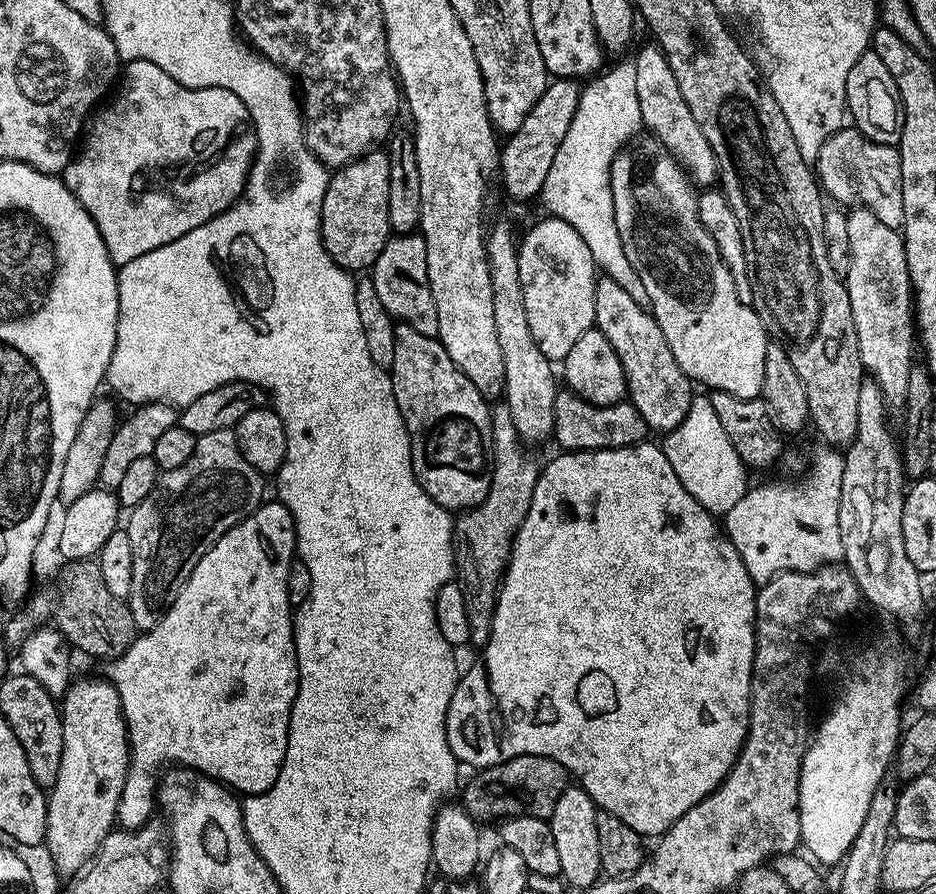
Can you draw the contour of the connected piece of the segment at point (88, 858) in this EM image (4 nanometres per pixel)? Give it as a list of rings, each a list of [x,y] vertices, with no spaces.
[[[84,676],[81,680],[73,679],[69,683],[68,688],[64,691],[62,703],[60,704],[60,717],[62,718],[62,763],[58,769],[58,782],[54,782],[54,786],[47,793],[48,817],[46,818],[46,834],[44,839],[48,853],[54,858],[57,873],[61,877],[75,877],[77,874],[84,872],[86,867],[92,863],[93,856],[102,846],[103,839],[111,834],[112,830],[117,827],[116,811],[118,810],[118,802],[122,794],[122,786],[128,777],[128,761],[130,759],[130,749],[128,746],[128,725],[124,722],[124,711],[120,708],[120,699],[118,698],[118,690],[106,678],[95,680],[92,676]]]

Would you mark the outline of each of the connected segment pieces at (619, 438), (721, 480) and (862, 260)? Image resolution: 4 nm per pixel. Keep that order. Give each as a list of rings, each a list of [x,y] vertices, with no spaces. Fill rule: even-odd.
[[[571,390],[557,391],[554,398],[554,426],[552,436],[569,452],[593,452],[611,448],[629,448],[635,444],[645,443],[649,435],[648,423],[638,414],[630,402],[598,406],[589,400],[583,400],[577,392]]]
[[[693,395],[686,418],[663,437],[662,447],[670,466],[674,466],[674,474],[678,474],[678,482],[686,486],[688,493],[708,512],[723,514],[747,494],[749,473],[738,450],[734,450],[734,442],[730,442],[730,434],[718,422],[711,395],[704,395]]]
[[[859,206],[853,207],[851,209],[850,215],[848,217],[848,225],[850,226],[850,270],[848,271],[848,275],[846,277],[846,283],[848,286],[848,297],[850,298],[850,310],[854,314],[854,330],[858,334],[858,350],[860,351],[860,357],[862,358],[862,366],[864,367],[865,373],[880,387],[880,392],[884,395],[885,401],[889,405],[892,406],[900,406],[903,405],[904,399],[907,396],[907,379],[910,378],[910,368],[914,363],[914,357],[912,357],[912,344],[914,348],[914,341],[917,339],[918,332],[914,327],[914,293],[912,290],[912,279],[910,278],[910,274],[908,273],[908,263],[906,262],[906,250],[904,249],[904,237],[901,235],[899,231],[895,228],[891,228],[890,226],[886,226],[886,222],[878,222],[878,218],[869,210],[869,208],[861,208]]]

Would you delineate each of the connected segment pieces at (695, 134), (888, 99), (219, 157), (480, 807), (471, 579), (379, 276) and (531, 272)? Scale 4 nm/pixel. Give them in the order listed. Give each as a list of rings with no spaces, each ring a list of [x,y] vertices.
[[[649,42],[637,54],[634,71],[634,86],[638,90],[638,106],[642,106],[643,127],[652,131],[649,133],[663,144],[667,152],[676,157],[681,168],[697,185],[715,185],[718,169],[714,154],[710,150],[710,142],[706,142],[702,126],[698,126],[694,114],[690,114],[690,106],[686,106],[686,98],[682,98],[678,78],[674,78],[674,70],[670,70],[670,62],[665,58],[659,44]]]
[[[861,51],[858,62],[854,62],[854,66],[850,66],[850,70],[846,72],[844,102],[851,123],[863,136],[879,144],[899,145],[904,113],[900,111],[898,86],[894,86],[890,69],[883,64],[882,58],[878,58],[876,52]]]
[[[130,60],[123,65],[119,88],[120,93],[116,97],[113,95],[91,117],[78,151],[62,173],[64,185],[72,191],[74,198],[78,198],[78,202],[90,214],[94,226],[98,226],[98,234],[102,234],[102,242],[106,242],[106,250],[110,254],[112,263],[117,266],[126,262],[134,262],[134,258],[142,258],[142,254],[150,254],[150,250],[158,250],[158,246],[166,246],[166,242],[174,242],[178,238],[182,238],[182,234],[190,234],[190,230],[198,230],[198,226],[210,222],[215,216],[222,214],[229,206],[235,204],[243,197],[244,187],[248,185],[248,178],[252,171],[252,161],[256,159],[258,151],[256,131],[252,128],[250,114],[246,110],[242,98],[238,98],[238,94],[230,94],[230,90],[187,88],[174,82],[174,78],[170,78],[170,74],[166,74],[166,70],[162,70],[162,66],[154,66],[154,62],[145,60]]]
[[[519,756],[518,758],[510,758],[506,762],[496,764],[492,768],[486,768],[475,773],[476,776],[464,788],[464,800],[462,806],[468,815],[477,822],[483,822],[487,816],[505,815],[504,808],[506,802],[504,800],[504,786],[502,784],[520,784],[526,780],[528,776],[528,784],[532,784],[534,788],[534,816],[539,820],[546,820],[546,812],[553,806],[552,800],[556,797],[558,790],[567,790],[570,785],[570,774],[558,762],[554,762],[554,758],[546,758],[545,756]]]
[[[493,407],[491,413],[493,457],[490,490],[477,508],[459,513],[454,520],[454,572],[464,590],[466,614],[470,622],[470,641],[476,646],[482,646],[488,641],[496,593],[500,590],[504,567],[512,552],[512,539],[530,510],[530,498],[534,498],[534,486],[541,469],[539,463],[532,461],[531,454],[524,452],[525,441],[520,439],[508,407]]]
[[[396,234],[386,242],[382,254],[372,263],[370,279],[382,306],[386,306],[393,321],[418,330],[418,334],[438,337],[438,310],[434,307],[434,294],[430,294],[430,278],[426,274],[426,242],[420,234]]]
[[[555,218],[547,219],[534,225],[532,233],[519,243],[518,274],[530,334],[534,334],[538,350],[542,350],[548,360],[562,362],[574,342],[595,325],[594,290],[598,267],[590,254],[590,246],[582,242],[572,226]]]

